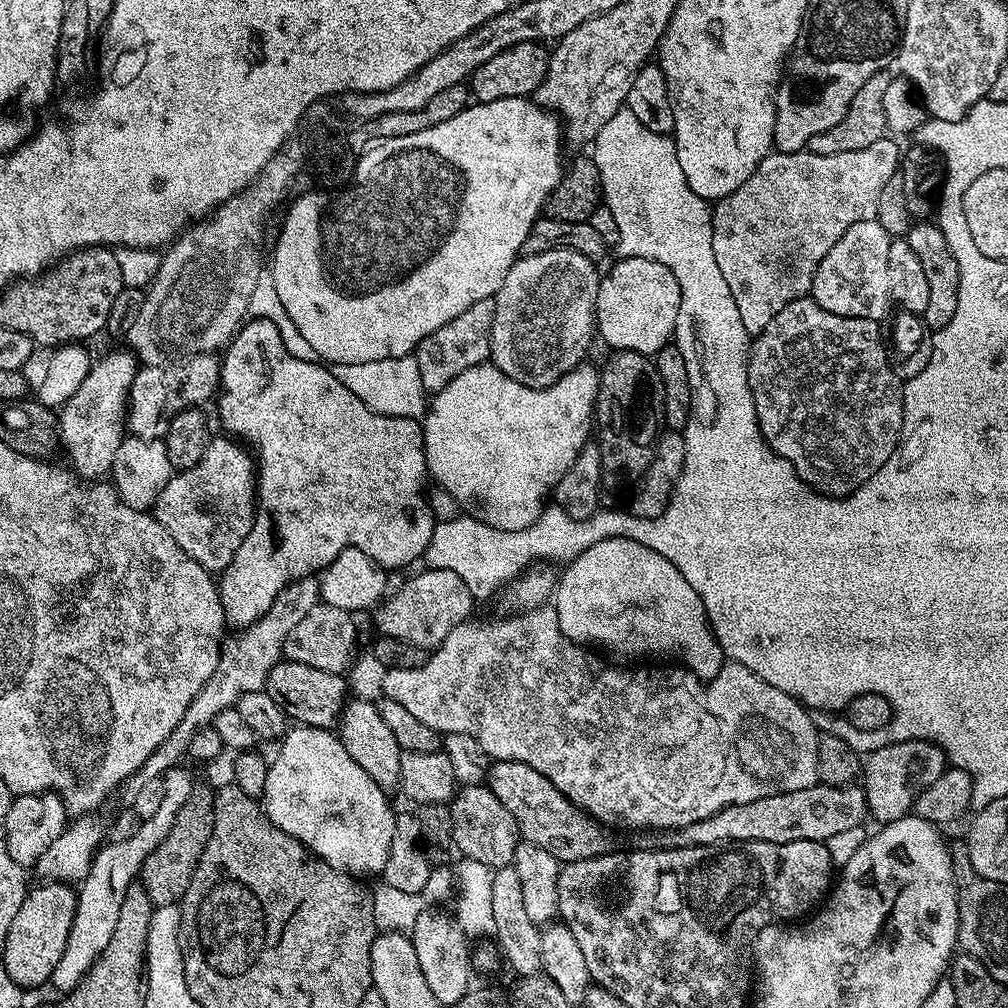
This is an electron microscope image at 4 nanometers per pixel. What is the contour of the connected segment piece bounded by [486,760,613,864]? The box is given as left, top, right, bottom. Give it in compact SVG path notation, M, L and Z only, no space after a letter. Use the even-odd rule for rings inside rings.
M495 761L488 769L486 785L514 816L519 835L527 843L542 846L542 850L554 854L554 858L564 864L600 856L613 847L611 838L604 833L607 831L597 821L584 809L571 804L550 778L538 774L538 770L526 766L526 762Z

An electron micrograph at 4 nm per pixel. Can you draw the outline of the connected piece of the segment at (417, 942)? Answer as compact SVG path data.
M437 906L419 913L410 933L414 954L418 954L418 966L422 966L422 975L426 977L426 986L430 986L434 998L445 1006L454 1006L470 991L474 973L473 953L468 952L470 937L464 932L464 925L451 911L443 912Z

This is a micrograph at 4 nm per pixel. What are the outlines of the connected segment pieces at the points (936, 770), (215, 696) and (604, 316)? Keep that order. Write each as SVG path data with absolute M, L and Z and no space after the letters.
M929 740L894 742L872 748L862 764L862 787L868 803L868 815L877 825L898 822L916 807L918 794L926 786L934 786L946 767L944 751Z
M312 576L298 579L283 588L282 593L278 594L273 605L258 622L233 633L234 636L229 635L221 643L218 665L214 668L214 673L210 674L209 681L187 707L182 721L170 732L169 738L166 738L146 762L120 786L118 796L124 800L123 803L131 804L147 782L153 778L162 778L165 772L175 767L181 761L179 759L185 757L190 738L198 729L211 725L213 718L223 709L235 707L244 694L263 689L270 670L283 659L287 635L302 622L307 611L312 610L320 601L319 581Z
M626 256L617 261L608 273L605 271L600 277L596 299L596 331L599 339L604 339L609 344L609 349L617 352L637 352L643 356L655 357L656 352L666 347L676 335L680 309L678 278L670 274L667 266L650 258Z

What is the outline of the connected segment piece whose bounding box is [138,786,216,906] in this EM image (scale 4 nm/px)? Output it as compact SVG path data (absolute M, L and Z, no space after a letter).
M193 787L190 798L186 798L186 802L182 802L182 810L178 810L178 818L174 818L170 834L166 834L166 838L162 838L162 846L158 846L158 850L154 850L150 858L146 858L138 880L143 884L153 905L174 904L186 894L186 886L190 886L190 878L194 874L204 843L210 838L210 830L214 826L215 797L215 791L211 787Z

